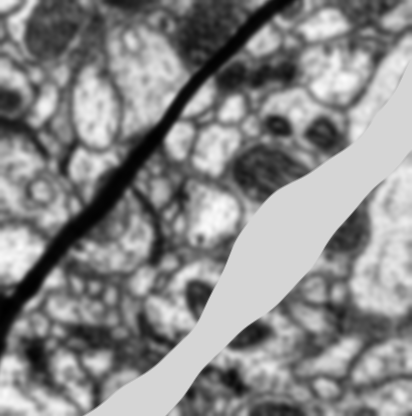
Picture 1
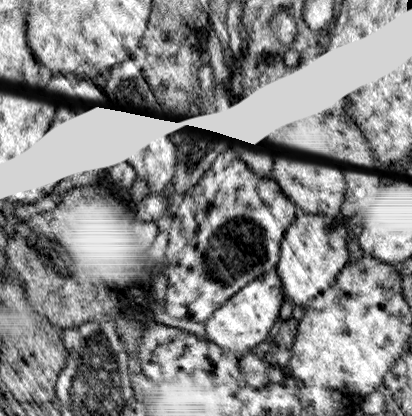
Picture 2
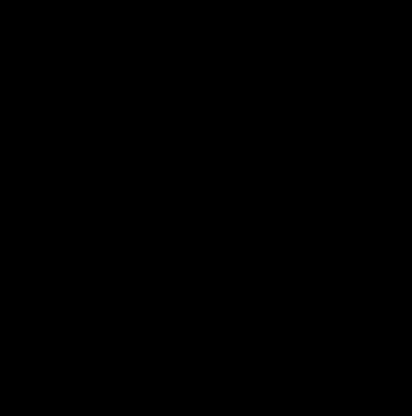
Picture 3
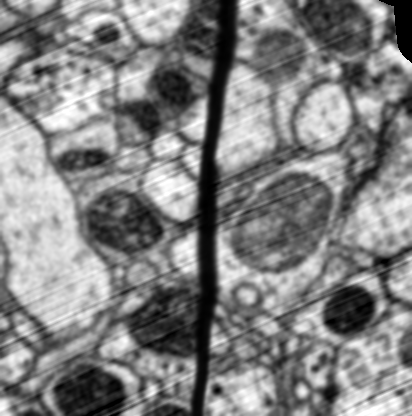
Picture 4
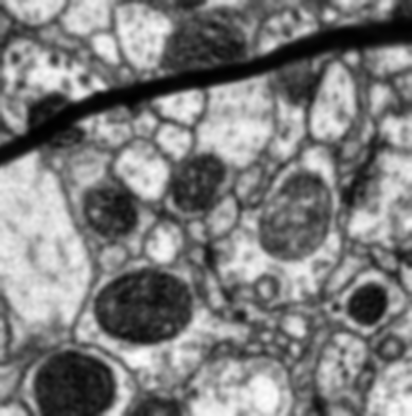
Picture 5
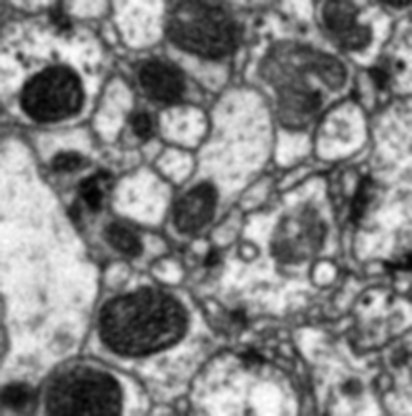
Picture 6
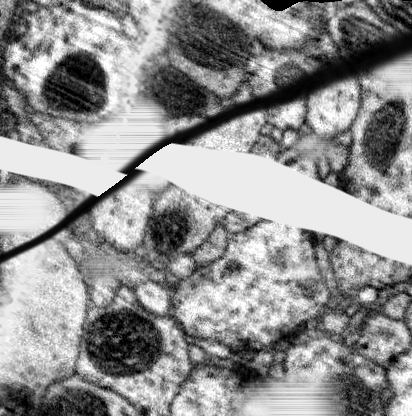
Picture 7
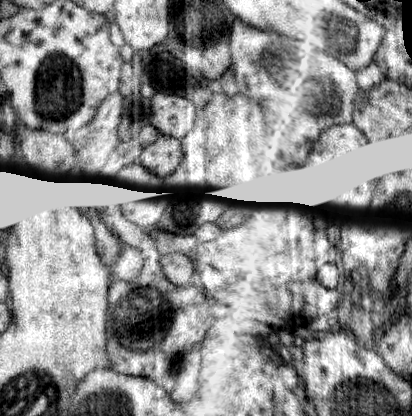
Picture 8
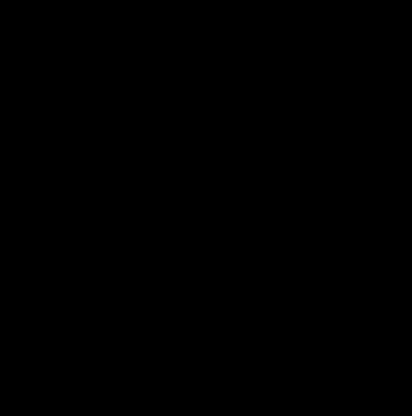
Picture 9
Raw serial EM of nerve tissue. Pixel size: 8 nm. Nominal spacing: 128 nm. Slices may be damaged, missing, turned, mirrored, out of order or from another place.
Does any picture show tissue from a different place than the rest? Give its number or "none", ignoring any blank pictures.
2

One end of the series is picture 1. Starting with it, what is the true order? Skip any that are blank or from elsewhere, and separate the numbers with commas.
1, 4, 5, 6, 7, 8

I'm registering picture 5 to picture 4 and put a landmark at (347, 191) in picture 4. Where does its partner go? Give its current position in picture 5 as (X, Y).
(350, 179)

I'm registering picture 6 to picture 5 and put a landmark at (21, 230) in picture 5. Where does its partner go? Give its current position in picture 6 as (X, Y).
(26, 247)

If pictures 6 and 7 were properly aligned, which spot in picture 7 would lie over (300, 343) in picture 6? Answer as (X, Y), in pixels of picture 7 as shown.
(286, 359)

